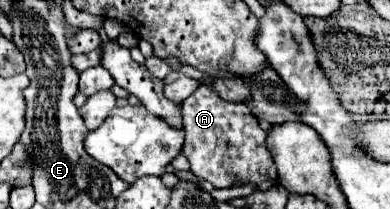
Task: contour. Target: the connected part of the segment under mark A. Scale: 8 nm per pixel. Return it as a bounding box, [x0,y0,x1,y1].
[182,84,276,190]

